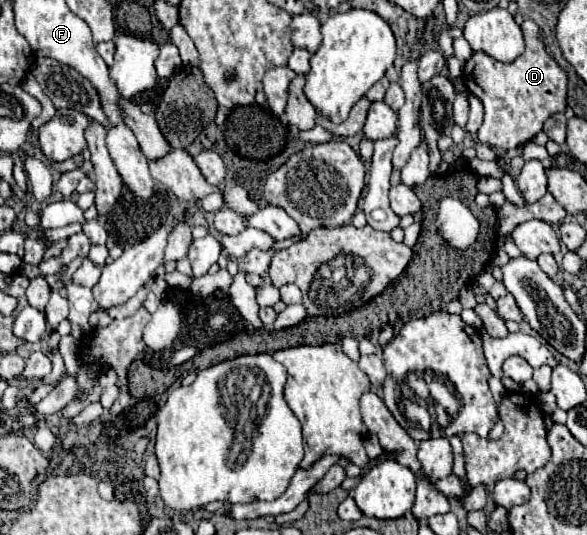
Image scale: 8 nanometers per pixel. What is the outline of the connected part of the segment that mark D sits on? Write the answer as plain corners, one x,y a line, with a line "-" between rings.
524,20
522,32
526,48
514,62
502,64
486,56
484,52
474,52
462,72
462,80
468,92
482,100
486,112
484,122
478,130
478,140
500,150
524,146
538,132
542,132
544,122
552,114
566,110
566,88
568,88
566,72
546,52
540,28
536,26
534,20

